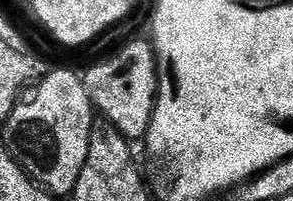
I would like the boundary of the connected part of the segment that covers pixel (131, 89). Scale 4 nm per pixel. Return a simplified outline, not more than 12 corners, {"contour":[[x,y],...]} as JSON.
{"contour":[[148,38],[84,72],[96,114],[144,140],[157,104]]}

